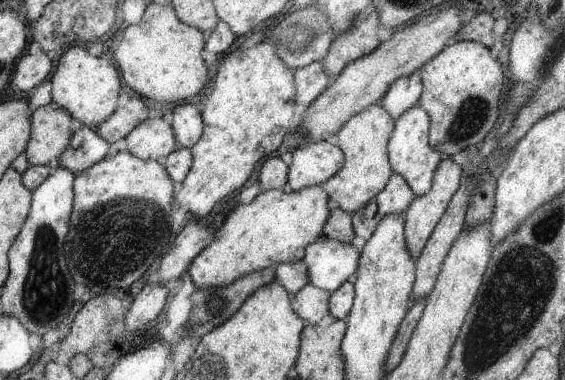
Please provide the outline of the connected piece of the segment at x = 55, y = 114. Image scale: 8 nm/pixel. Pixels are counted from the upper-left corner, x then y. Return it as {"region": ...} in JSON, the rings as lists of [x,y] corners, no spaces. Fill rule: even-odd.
{"region":[[[52,102],[41,106],[31,114],[31,140],[27,144],[27,159],[31,162],[23,173],[23,183],[32,191],[38,188],[54,171],[60,156],[67,150],[72,140],[72,118],[70,113],[60,105]]]}

